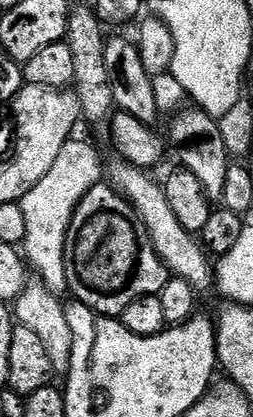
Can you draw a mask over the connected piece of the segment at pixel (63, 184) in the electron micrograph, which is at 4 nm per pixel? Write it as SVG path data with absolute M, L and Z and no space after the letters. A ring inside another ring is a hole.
M69 140L54 162L54 168L20 199L19 206L24 214L26 234L22 252L27 263L38 270L39 279L52 295L63 297L69 293L65 268L65 244L68 241L69 225L73 212L86 192L101 185L106 174L106 164L99 152L86 142Z

